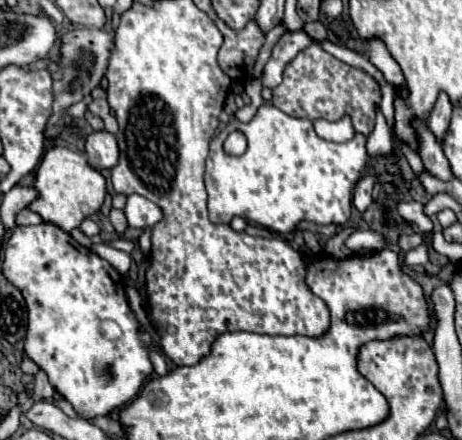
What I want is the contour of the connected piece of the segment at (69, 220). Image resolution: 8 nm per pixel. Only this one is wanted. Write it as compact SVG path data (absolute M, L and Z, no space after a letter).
M50 147L44 153L40 165L36 167L36 179L32 187L38 191L38 197L28 205L30 211L38 213L44 221L58 225L66 233L78 227L86 217L92 217L100 211L106 197L106 179L102 177L102 189L98 185L98 171L92 169L82 153L76 153L66 147Z

